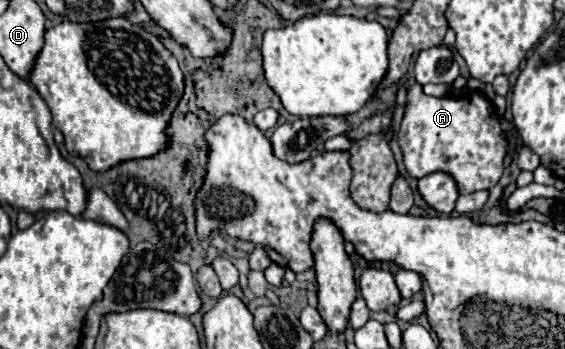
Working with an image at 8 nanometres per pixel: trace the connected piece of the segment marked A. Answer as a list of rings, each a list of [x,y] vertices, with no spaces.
[[[414,84],[410,94],[408,94],[408,104],[404,110],[404,118],[400,124],[400,132],[398,132],[398,140],[404,152],[404,164],[406,170],[412,178],[422,178],[430,172],[442,170],[454,176],[460,194],[470,194],[476,190],[484,190],[484,188],[492,188],[504,170],[504,154],[506,154],[506,142],[502,136],[502,128],[498,122],[498,116],[494,112],[492,102],[482,94],[482,92],[472,92],[468,96],[462,98],[432,98],[426,96],[422,92],[420,84]]]

